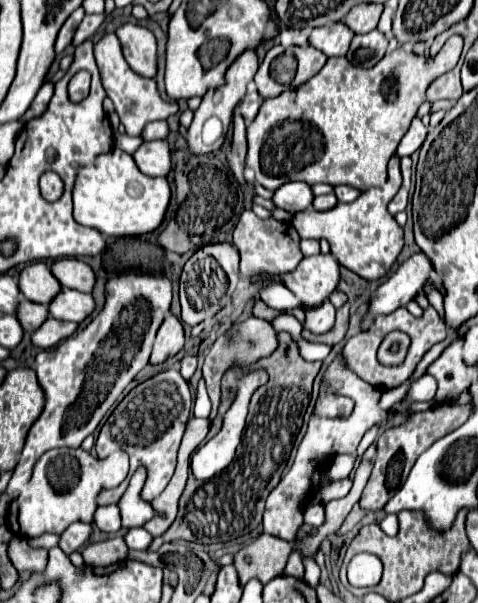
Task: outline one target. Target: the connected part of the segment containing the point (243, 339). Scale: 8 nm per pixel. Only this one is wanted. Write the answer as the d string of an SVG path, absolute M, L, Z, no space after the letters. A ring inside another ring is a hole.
M251 316L243 322L235 322L223 336L219 336L215 340L215 344L211 346L211 350L207 352L205 362L203 362L203 378L207 382L207 392L209 392L209 398L213 402L211 414L217 414L217 408L219 408L219 402L221 402L221 376L225 374L225 370L231 364L247 366L247 362L249 362L249 366L251 366L259 358L269 356L275 348L277 348L277 332L273 330L273 326L267 320L261 320L261 318L255 318L255 316Z

